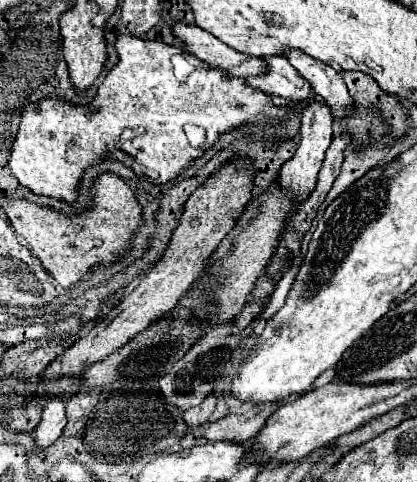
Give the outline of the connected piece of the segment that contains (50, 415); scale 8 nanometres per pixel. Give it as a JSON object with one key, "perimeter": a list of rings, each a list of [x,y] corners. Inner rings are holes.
{"perimeter":[[[52,398],[44,404],[42,420],[34,430],[34,440],[36,440],[36,450],[46,450],[52,446],[60,436],[66,426],[66,406],[60,398]]]}

